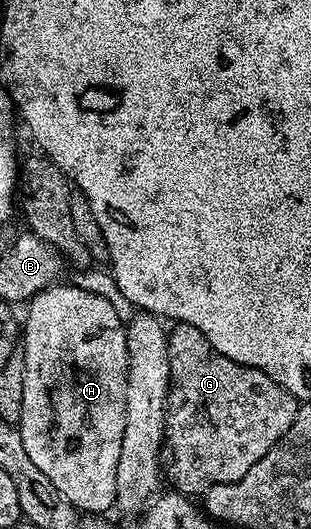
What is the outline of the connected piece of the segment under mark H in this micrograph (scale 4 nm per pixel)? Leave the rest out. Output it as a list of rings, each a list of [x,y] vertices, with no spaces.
[[[53,285],[47,287],[45,291],[40,291],[34,298],[27,300],[28,316],[22,319],[22,350],[24,352],[24,380],[22,381],[22,413],[20,414],[20,422],[18,430],[22,437],[22,445],[26,447],[26,454],[30,457],[30,461],[34,461],[34,465],[38,465],[38,469],[42,469],[42,473],[46,473],[46,477],[50,477],[50,485],[54,485],[54,489],[58,489],[58,493],[62,493],[62,497],[66,497],[66,501],[70,501],[70,505],[75,507],[80,513],[108,513],[104,511],[113,510],[116,502],[116,478],[118,477],[118,453],[122,453],[122,433],[126,433],[126,385],[128,384],[128,350],[126,349],[126,323],[119,313],[115,311],[112,299],[109,296],[95,295],[92,291],[87,291],[84,287],[60,287],[61,285]]]

